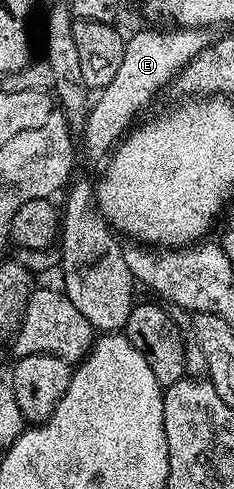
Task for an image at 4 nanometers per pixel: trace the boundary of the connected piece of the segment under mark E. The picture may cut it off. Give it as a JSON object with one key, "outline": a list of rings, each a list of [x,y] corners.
{"outline":[[[148,28],[141,30],[124,41],[121,65],[117,70],[116,77],[109,82],[108,86],[100,89],[98,100],[92,103],[83,125],[83,148],[91,156],[106,157],[114,149],[117,141],[132,125],[131,121],[153,98],[153,96],[165,85],[170,85],[172,80],[178,76],[180,70],[195,58],[197,54],[214,43],[215,36],[210,29],[206,28],[171,28],[163,31],[159,28]]]}

